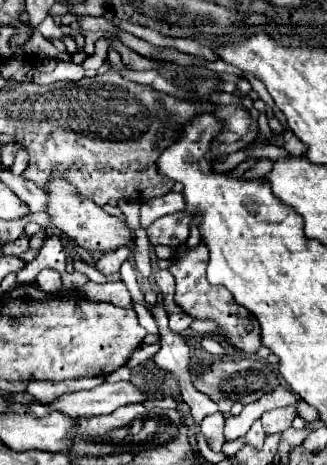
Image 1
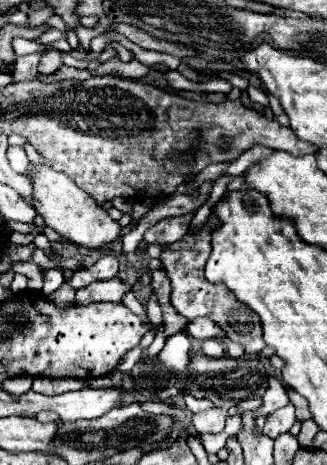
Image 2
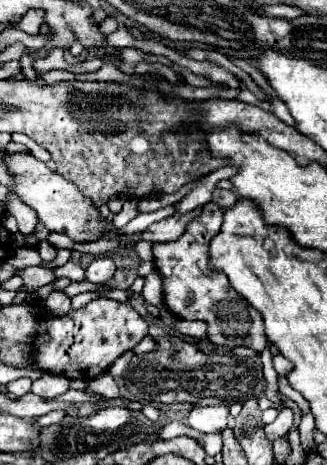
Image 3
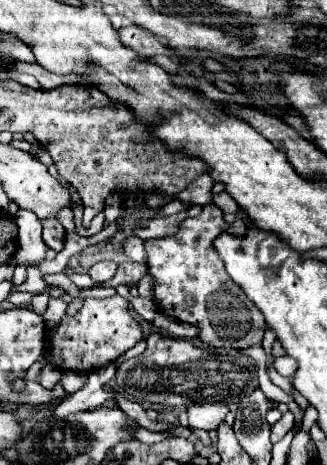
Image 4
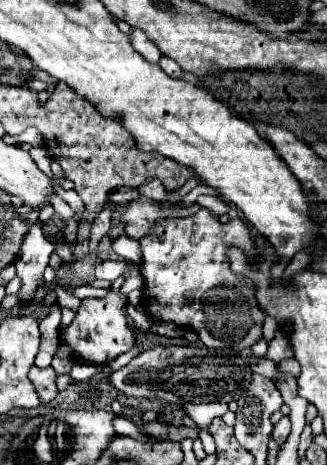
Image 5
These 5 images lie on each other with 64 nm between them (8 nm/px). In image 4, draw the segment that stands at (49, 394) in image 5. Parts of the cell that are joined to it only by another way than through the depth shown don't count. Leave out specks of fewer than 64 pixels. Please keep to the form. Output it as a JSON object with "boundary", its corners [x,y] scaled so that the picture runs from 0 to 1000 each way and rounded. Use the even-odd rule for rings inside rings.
{"boundary":[[[135,787],[128,809],[122,809],[116,822],[141,826],[141,834],[159,834],[159,826],[171,826],[183,813],[190,813],[190,800],[183,800],[183,796],[171,796],[171,791],[159,791],[159,787]]]}

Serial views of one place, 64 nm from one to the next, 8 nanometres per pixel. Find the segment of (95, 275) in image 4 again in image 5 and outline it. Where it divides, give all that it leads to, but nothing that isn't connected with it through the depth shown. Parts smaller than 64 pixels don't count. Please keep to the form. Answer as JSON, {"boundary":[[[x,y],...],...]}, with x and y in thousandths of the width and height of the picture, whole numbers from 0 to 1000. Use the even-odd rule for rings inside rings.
{"boundary":[[[343,559],[343,563],[312,563],[294,572],[294,598],[300,602],[330,602],[349,606],[361,594],[373,594],[385,585],[391,568],[379,559]]]}

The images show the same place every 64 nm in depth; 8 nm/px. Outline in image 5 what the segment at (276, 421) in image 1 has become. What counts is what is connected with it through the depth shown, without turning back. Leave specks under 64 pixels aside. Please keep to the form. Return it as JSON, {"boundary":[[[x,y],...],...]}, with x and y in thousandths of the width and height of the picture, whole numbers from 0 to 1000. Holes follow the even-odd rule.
{"boundary":[[[862,895],[862,903],[850,912],[838,912],[838,929],[832,929],[832,942],[850,951],[850,955],[869,955],[875,942],[887,933],[887,895]]]}

